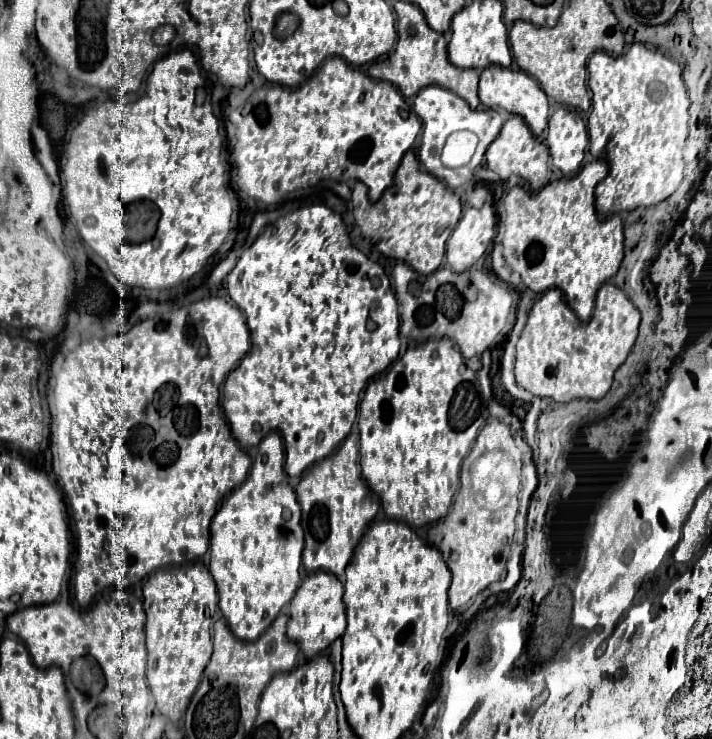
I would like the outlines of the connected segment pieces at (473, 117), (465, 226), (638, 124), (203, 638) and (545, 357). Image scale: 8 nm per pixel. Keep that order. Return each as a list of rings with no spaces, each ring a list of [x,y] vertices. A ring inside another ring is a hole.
[[[425,87],[421,89],[415,99],[413,99],[413,109],[417,113],[417,117],[421,119],[423,123],[423,133],[421,133],[421,147],[419,147],[419,163],[421,167],[435,175],[439,181],[443,181],[451,191],[467,185],[473,181],[473,173],[479,165],[483,165],[483,159],[485,159],[485,151],[487,147],[495,141],[495,137],[499,135],[501,127],[503,127],[503,119],[499,115],[499,111],[485,111],[485,109],[469,109],[469,105],[455,93],[451,93],[449,89],[443,89],[443,87]],[[455,131],[473,131],[477,137],[479,137],[479,145],[477,145],[477,151],[475,155],[469,159],[469,163],[465,163],[463,167],[447,167],[443,165],[441,161],[441,151],[443,151],[443,145],[447,141],[447,137]]]
[[[493,205],[465,209],[461,221],[447,241],[447,263],[455,273],[469,271],[487,251],[497,233],[497,215]]]
[[[635,43],[621,57],[595,53],[589,61],[587,87],[593,93],[593,107],[589,113],[589,151],[593,157],[605,161],[609,175],[597,185],[597,211],[609,217],[617,211],[633,211],[637,207],[653,207],[671,197],[683,179],[683,145],[687,139],[689,99],[681,79],[681,67],[661,51]]]
[[[197,561],[189,567],[159,569],[143,581],[143,605],[147,613],[147,679],[157,711],[169,721],[179,721],[197,691],[201,675],[211,659],[211,623],[217,611],[217,591],[209,569]]]
[[[613,283],[601,287],[593,317],[585,325],[569,309],[561,291],[545,291],[533,305],[517,343],[517,385],[537,397],[549,397],[557,403],[569,403],[573,399],[603,399],[611,389],[615,371],[623,365],[635,345],[639,319],[637,307]]]

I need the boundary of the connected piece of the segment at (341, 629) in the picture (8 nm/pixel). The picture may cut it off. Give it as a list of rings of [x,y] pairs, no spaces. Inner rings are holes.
[[[325,571],[311,573],[297,589],[291,601],[291,617],[287,625],[287,639],[295,641],[303,651],[305,659],[319,655],[329,649],[331,643],[345,633],[345,609],[343,609],[343,583]]]

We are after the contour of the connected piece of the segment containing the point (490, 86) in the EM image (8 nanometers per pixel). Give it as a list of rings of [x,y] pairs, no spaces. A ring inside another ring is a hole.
[[[503,67],[483,69],[481,81],[479,81],[479,99],[481,99],[481,105],[487,109],[501,107],[513,115],[523,117],[523,121],[529,125],[529,129],[533,131],[535,137],[539,137],[547,129],[549,99],[541,91],[541,87],[537,83],[533,83],[533,79],[529,75],[525,75],[525,71],[513,71],[513,69],[503,69]]]

